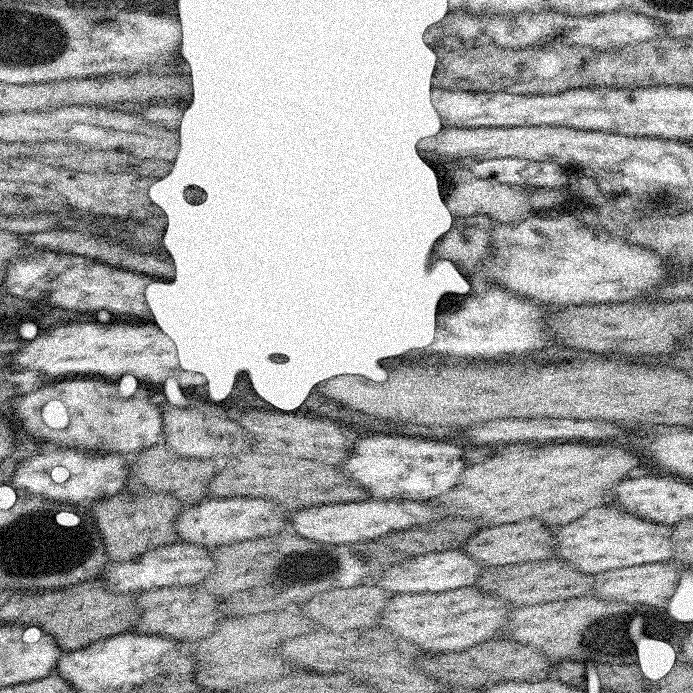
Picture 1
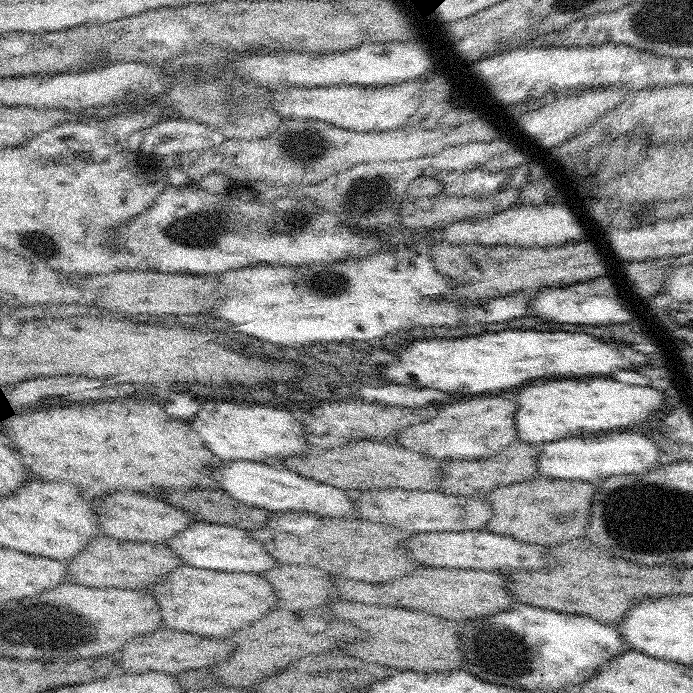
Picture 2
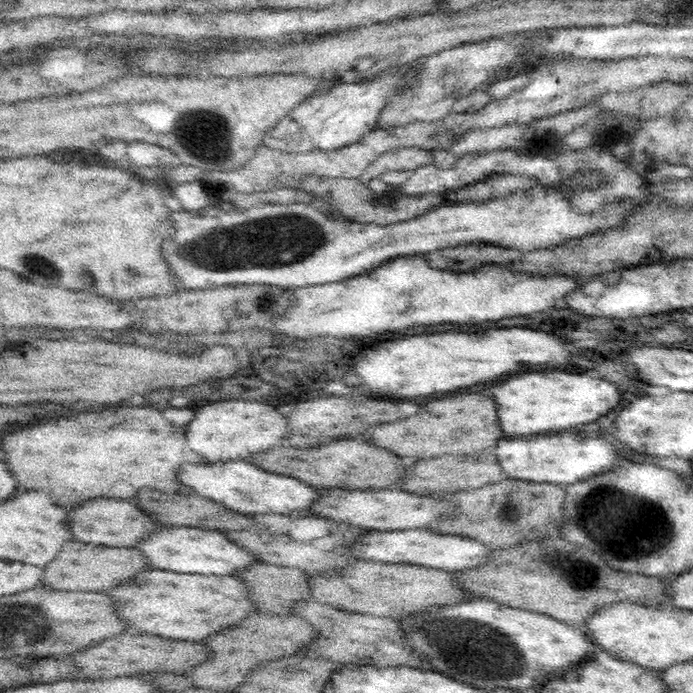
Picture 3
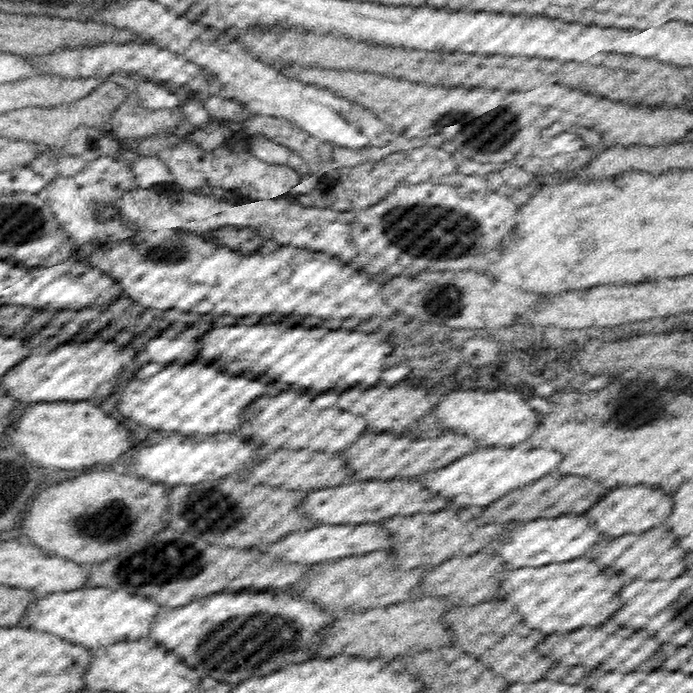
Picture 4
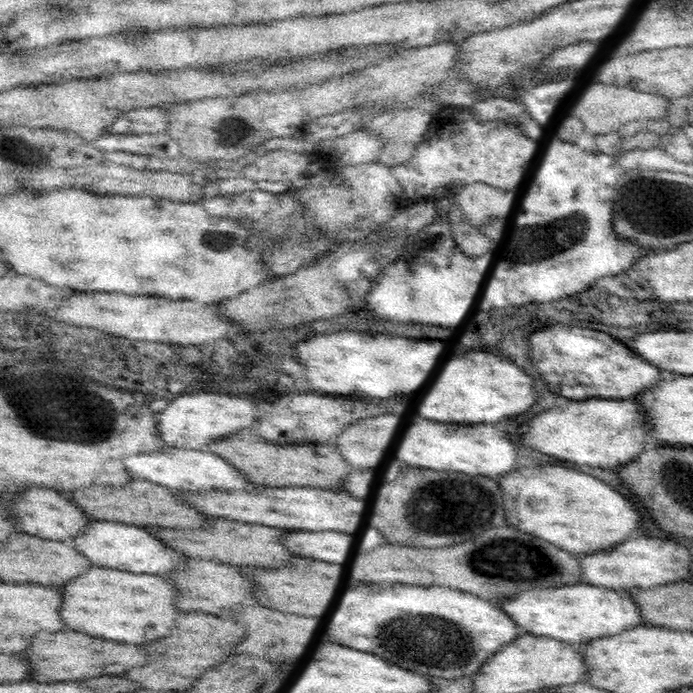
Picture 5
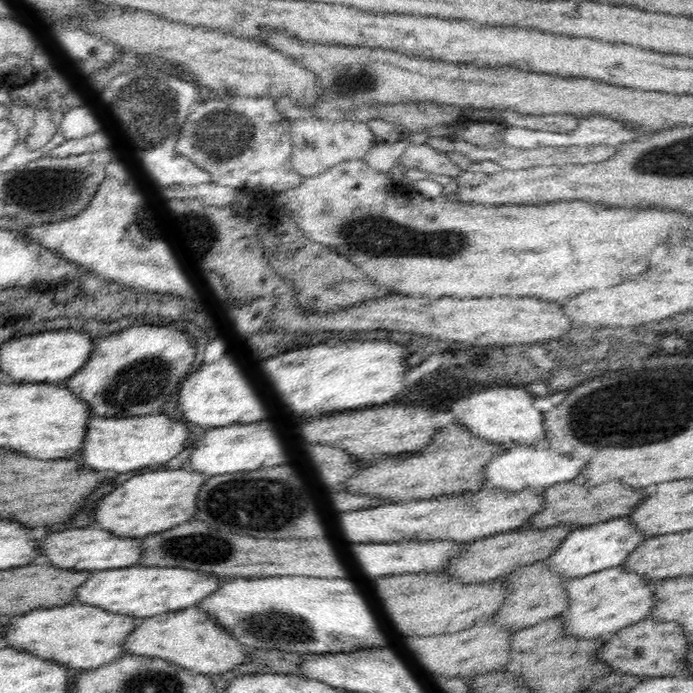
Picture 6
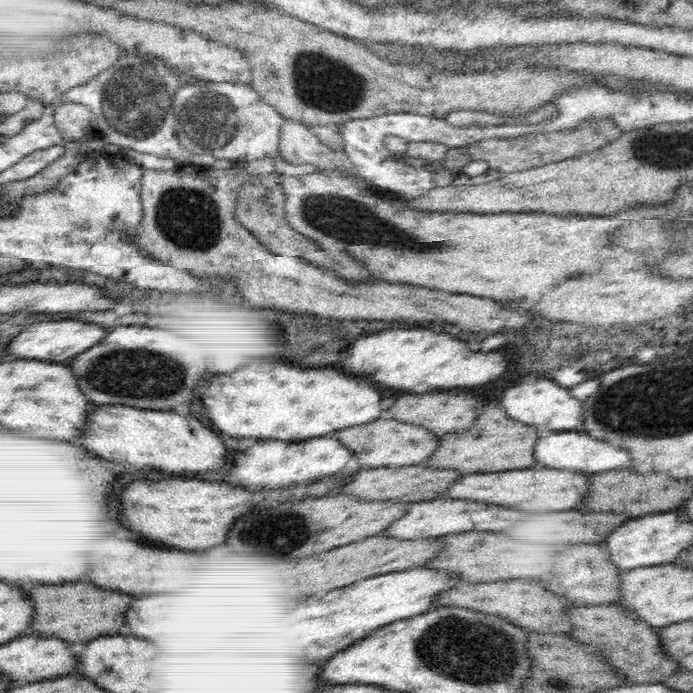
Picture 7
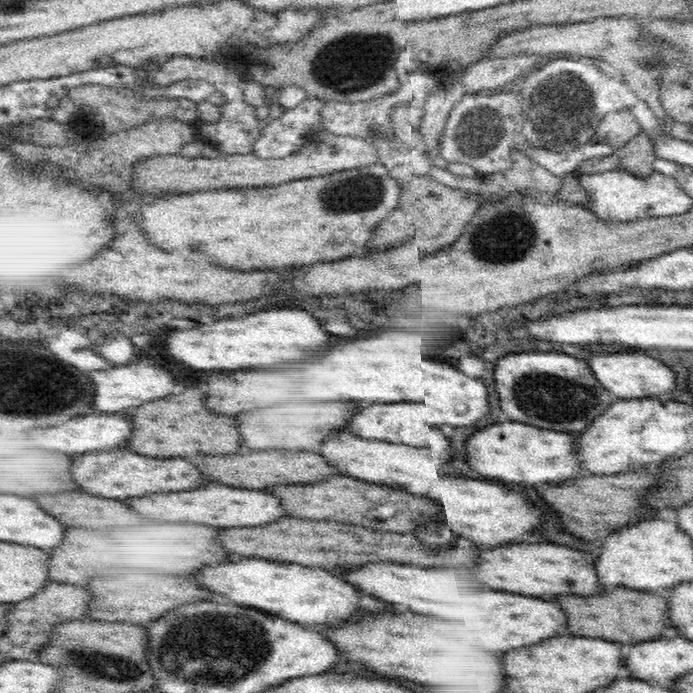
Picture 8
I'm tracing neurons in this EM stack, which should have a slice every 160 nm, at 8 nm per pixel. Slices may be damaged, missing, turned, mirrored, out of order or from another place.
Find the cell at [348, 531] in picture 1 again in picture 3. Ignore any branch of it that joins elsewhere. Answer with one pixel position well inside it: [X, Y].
[244, 488]

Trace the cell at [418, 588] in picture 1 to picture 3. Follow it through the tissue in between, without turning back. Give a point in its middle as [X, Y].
[186, 550]

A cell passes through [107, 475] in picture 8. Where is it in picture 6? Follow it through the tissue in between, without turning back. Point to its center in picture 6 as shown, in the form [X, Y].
[463, 519]

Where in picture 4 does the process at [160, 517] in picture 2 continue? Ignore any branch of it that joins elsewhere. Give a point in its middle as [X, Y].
[628, 511]

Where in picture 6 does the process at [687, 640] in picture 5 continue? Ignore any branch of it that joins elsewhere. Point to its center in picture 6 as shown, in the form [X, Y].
[84, 638]

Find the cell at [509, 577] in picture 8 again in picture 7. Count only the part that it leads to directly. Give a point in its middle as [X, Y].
[116, 565]

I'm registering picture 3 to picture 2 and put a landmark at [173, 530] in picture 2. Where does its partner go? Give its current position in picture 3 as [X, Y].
[181, 538]

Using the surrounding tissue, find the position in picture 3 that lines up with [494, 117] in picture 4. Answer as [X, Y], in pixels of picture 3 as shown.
[205, 124]

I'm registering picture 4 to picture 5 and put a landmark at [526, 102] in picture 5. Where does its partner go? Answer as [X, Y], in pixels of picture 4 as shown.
[172, 97]

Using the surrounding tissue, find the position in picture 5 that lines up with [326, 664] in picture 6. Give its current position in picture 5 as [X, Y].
[373, 668]

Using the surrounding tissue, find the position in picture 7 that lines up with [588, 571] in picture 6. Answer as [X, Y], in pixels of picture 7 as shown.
[612, 567]

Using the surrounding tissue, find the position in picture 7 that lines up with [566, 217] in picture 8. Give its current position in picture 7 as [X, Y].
[133, 200]

